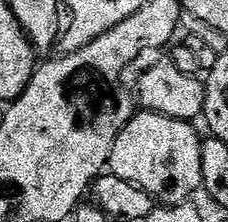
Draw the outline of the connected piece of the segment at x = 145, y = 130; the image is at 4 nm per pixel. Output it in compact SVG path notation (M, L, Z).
M139 111L120 130L116 142L112 146L109 171L119 176L121 180L127 180L142 188L149 196L154 197L159 205L184 204L191 199L194 191L202 188L202 146L203 137L198 137L195 125L189 120L177 120L168 118L159 112Z

